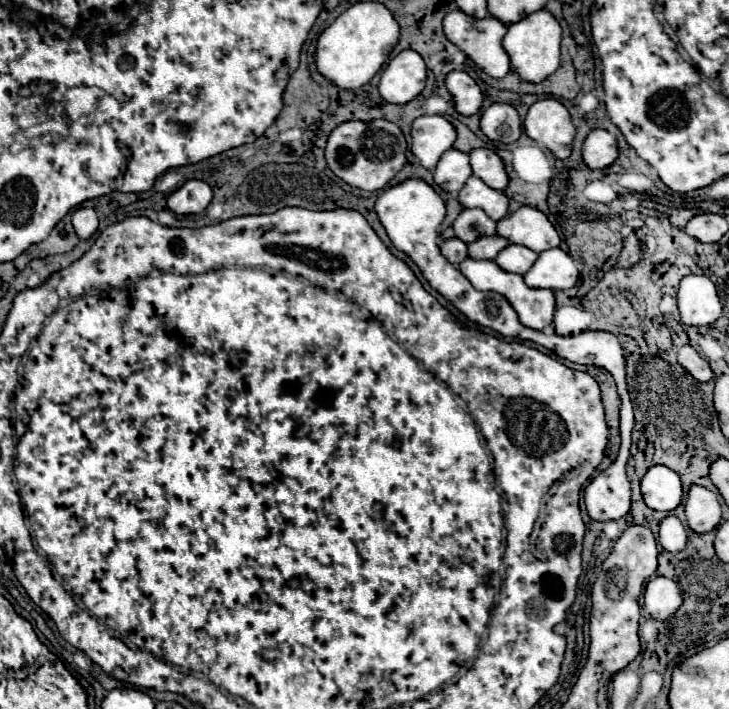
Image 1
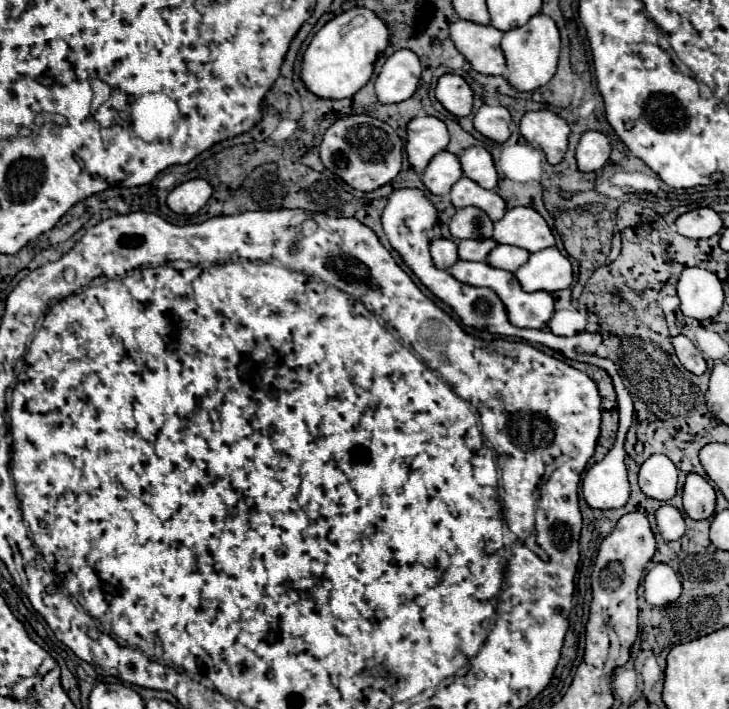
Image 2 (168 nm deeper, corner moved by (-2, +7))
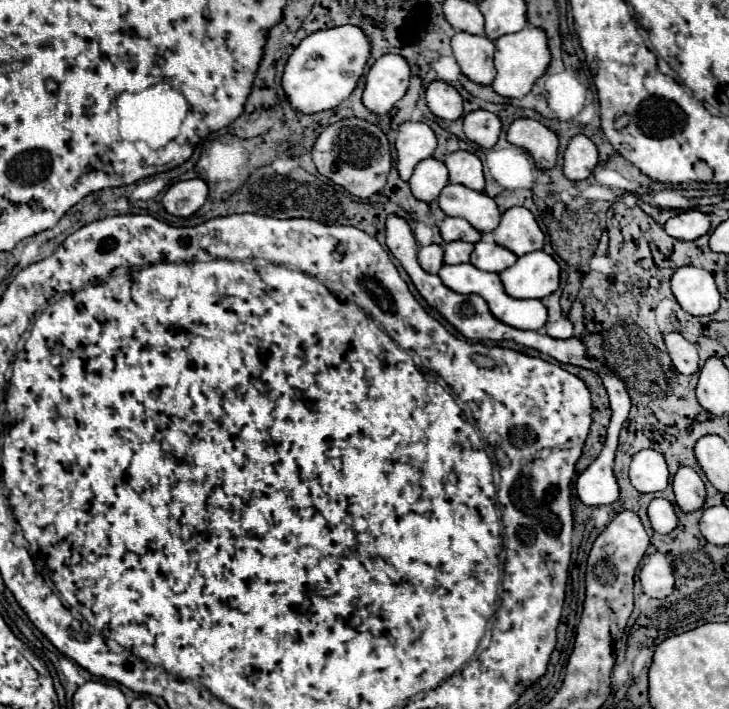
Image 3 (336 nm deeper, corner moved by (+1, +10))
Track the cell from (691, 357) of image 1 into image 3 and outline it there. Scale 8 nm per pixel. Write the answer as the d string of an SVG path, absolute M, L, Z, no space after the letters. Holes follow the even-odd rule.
M680 332L664 334L664 342L672 358L672 364L680 374L694 374L700 370L700 358L696 346L690 344Z

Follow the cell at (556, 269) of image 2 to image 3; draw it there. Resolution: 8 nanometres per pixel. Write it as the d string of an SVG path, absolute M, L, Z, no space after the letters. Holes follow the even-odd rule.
M536 250L520 256L500 278L512 298L546 298L560 286L560 266L550 254Z

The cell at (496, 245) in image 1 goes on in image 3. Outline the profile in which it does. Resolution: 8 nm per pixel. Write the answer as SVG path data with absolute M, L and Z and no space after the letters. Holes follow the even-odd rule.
M462 240L448 242L444 246L444 262L446 264L462 264L462 262L468 262L472 250L474 250L474 244L470 244L470 242L462 242Z

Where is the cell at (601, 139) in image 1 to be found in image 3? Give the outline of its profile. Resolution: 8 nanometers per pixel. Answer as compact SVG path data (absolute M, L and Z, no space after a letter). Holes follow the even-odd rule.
M578 134L570 140L566 152L564 152L564 174L570 180L586 180L594 166L598 164L598 150L596 144L584 136Z

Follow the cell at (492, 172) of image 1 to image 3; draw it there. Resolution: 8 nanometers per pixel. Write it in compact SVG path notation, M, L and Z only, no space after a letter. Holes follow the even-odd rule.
M458 150L458 152L452 152L452 156L446 156L444 164L450 172L450 182L464 184L478 192L484 190L484 186L486 186L484 168L482 168L482 160L476 154Z

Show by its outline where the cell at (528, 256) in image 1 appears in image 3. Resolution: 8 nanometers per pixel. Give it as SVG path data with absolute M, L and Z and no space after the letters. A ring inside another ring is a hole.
M478 242L470 262L476 264L476 268L484 268L488 272L502 272L506 268L510 268L514 262L518 260L518 256L514 252L510 252L504 246L498 246L494 242Z

